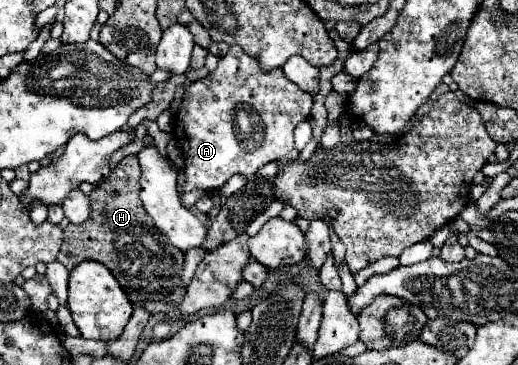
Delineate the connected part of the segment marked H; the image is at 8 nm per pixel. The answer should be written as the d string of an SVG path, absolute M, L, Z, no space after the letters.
M127 155L107 179L101 181L101 187L93 189L91 199L91 219L83 225L67 225L63 229L65 239L57 261L71 271L83 261L103 263L125 289L133 305L141 305L149 299L171 301L177 293L181 299L181 271L185 253L179 251L169 239L157 231L153 219L141 205L139 199L139 175L141 167L137 155Z

